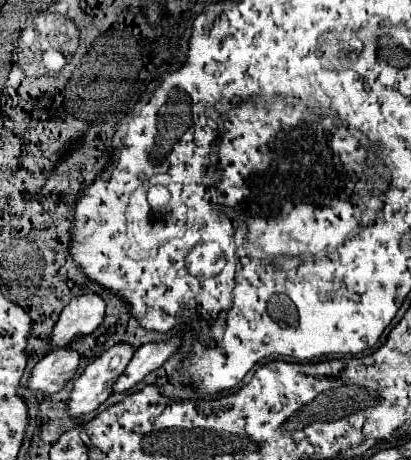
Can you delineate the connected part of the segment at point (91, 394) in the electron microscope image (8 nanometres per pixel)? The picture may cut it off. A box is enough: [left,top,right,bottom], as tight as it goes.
[67,344,135,418]

